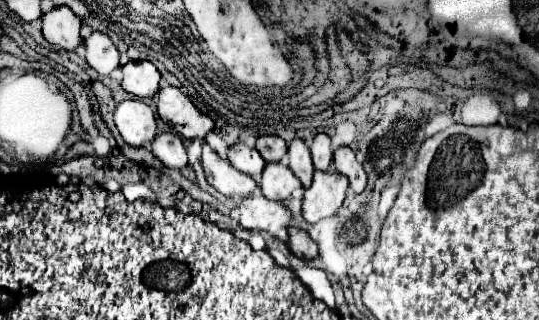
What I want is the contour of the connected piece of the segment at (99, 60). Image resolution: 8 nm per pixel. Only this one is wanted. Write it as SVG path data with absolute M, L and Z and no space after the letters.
M91 33L83 39L85 47L85 61L101 75L109 75L111 71L119 69L119 51L111 43L111 39L105 33Z

